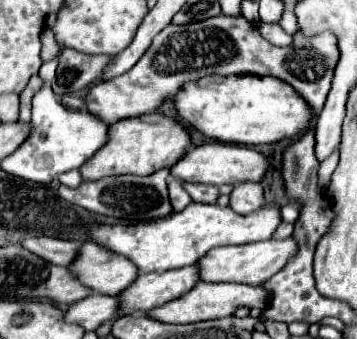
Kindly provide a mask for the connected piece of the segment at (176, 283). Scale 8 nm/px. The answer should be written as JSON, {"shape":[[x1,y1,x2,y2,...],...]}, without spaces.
{"shape":[[199,266,141,274,135,286,129,286,129,290,121,294,121,298,125,298,125,306,133,306,133,310,147,312,187,294,201,280,199,274]]}

